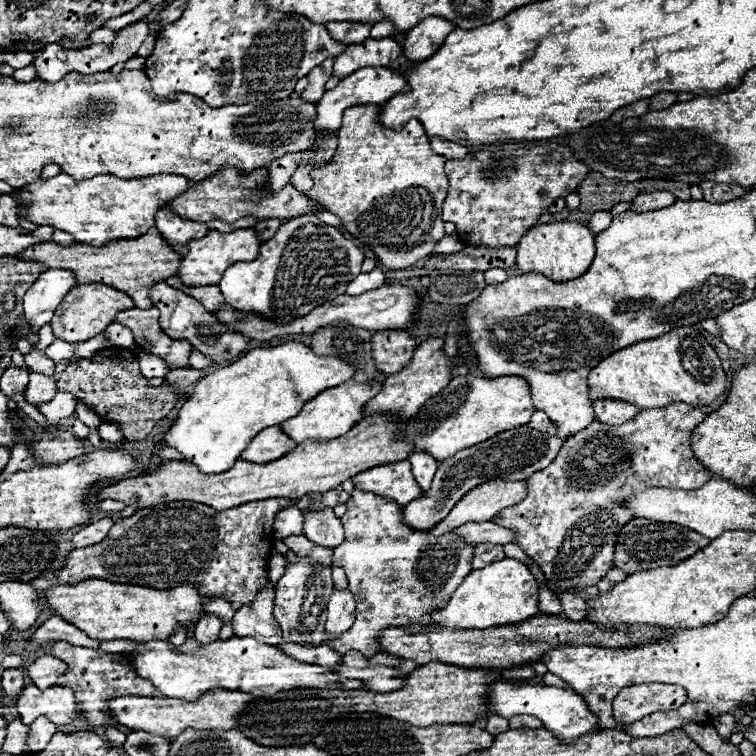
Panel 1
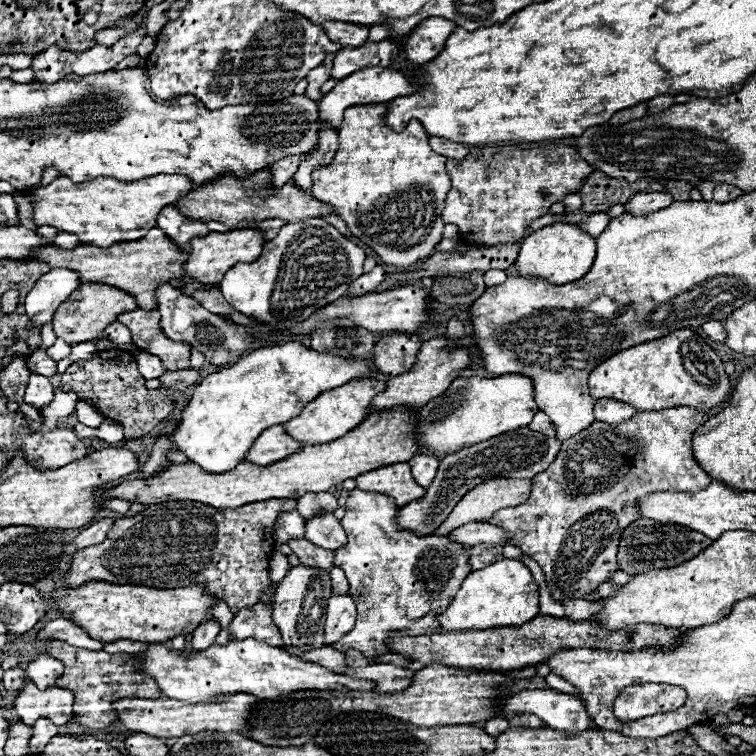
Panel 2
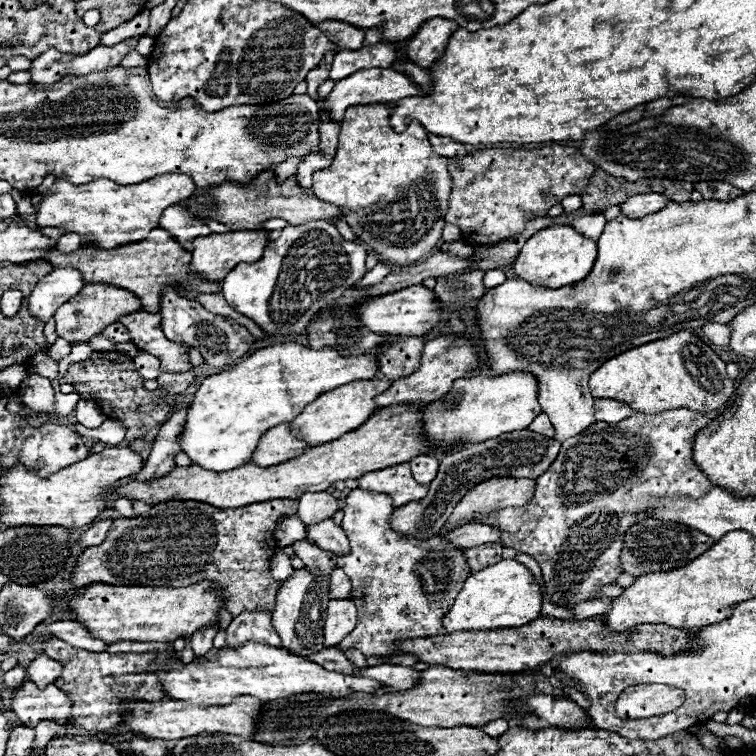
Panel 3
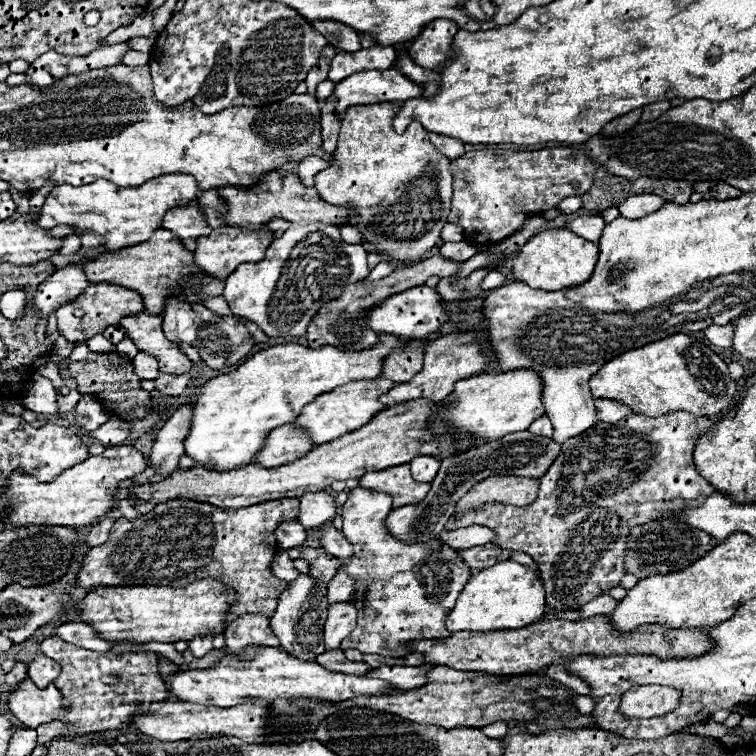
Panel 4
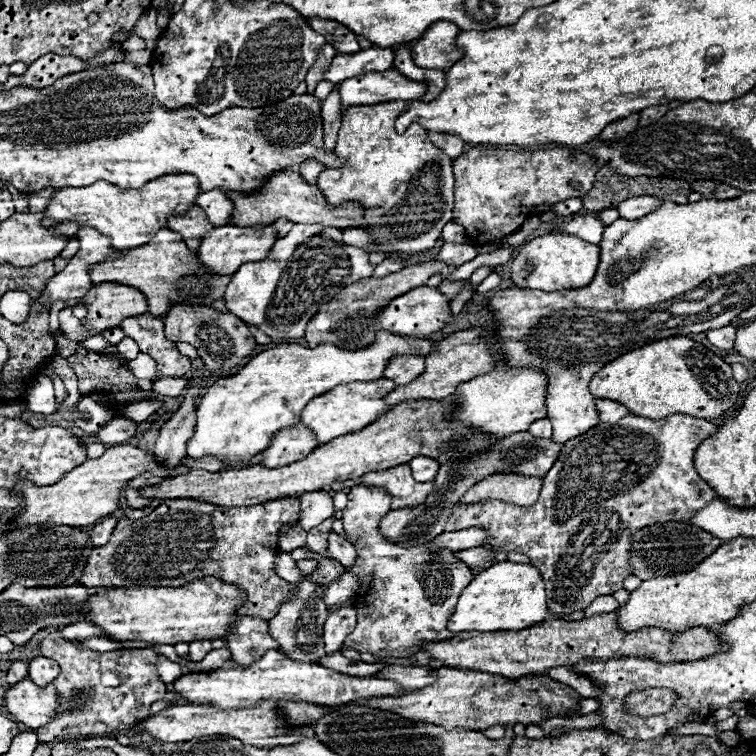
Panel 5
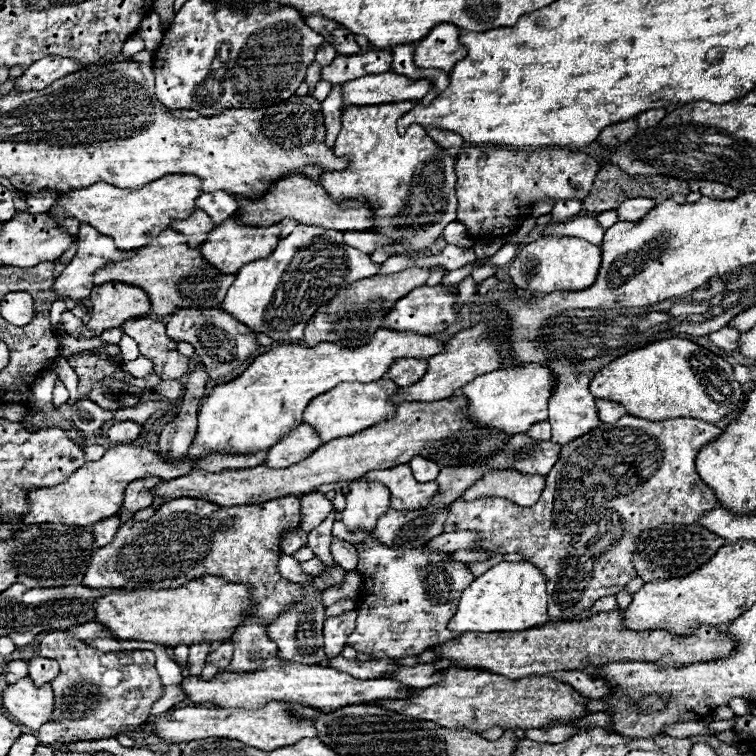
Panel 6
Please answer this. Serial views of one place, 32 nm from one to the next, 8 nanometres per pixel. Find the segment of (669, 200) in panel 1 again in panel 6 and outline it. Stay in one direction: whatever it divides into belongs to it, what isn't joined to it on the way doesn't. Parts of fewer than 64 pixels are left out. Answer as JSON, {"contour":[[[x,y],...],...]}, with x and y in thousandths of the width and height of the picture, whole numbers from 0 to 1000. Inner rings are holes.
{"contour":[[[833,262],[825,270],[820,270],[820,275],[817,275],[817,291],[828,291],[828,294],[847,291],[865,272],[868,272],[868,265],[862,265],[862,262]]]}

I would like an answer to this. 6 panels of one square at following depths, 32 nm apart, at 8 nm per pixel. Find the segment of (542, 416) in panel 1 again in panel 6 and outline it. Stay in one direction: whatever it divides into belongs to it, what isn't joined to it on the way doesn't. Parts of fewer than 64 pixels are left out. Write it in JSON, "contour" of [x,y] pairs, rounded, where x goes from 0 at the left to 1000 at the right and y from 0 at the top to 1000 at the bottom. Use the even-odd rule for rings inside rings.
{"contour":[[[714,558],[714,561],[704,561],[704,566],[698,569],[698,574],[709,582],[728,582],[728,561],[725,558]]]}

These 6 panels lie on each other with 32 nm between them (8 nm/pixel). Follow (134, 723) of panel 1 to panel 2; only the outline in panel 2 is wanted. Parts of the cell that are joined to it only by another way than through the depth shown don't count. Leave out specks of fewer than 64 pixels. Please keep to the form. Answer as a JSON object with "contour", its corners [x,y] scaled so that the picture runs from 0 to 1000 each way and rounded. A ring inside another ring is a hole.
{"contour":[[[307,918],[296,929],[262,929],[251,931],[243,926],[228,926],[228,923],[206,923],[206,926],[188,926],[188,923],[164,923],[153,926],[148,931],[153,937],[156,952],[175,968],[193,968],[198,974],[209,976],[235,976],[246,968],[325,968],[328,958],[325,950],[331,947],[333,934],[339,931],[339,921],[333,918]]]}

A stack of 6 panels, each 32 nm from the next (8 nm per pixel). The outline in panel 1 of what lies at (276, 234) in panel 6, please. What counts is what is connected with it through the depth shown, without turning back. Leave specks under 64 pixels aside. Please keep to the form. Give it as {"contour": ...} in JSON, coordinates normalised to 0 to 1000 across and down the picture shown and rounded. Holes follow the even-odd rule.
{"contour":[[[320,302],[320,304],[299,308],[288,307],[288,304],[275,304],[275,310],[270,315],[249,320],[249,336],[241,341],[233,368],[243,378],[288,376],[302,352],[307,352],[312,347],[333,347],[333,344],[339,344],[341,328],[344,328],[344,317],[341,317],[341,312],[339,312],[339,307],[333,302],[331,304]]]}

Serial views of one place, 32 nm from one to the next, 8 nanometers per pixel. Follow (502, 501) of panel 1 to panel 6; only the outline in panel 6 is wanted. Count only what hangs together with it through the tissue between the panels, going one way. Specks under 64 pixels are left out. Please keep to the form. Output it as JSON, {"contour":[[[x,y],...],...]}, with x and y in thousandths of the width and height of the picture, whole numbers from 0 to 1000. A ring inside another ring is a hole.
{"contour":[[[656,622],[638,630],[624,646],[619,646],[611,661],[632,659],[667,659],[685,669],[704,669],[714,659],[720,646],[720,630],[690,627],[683,622]]]}

